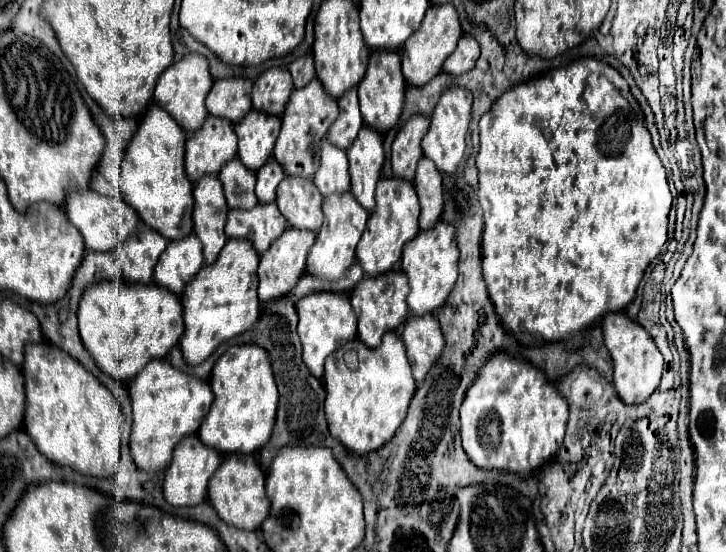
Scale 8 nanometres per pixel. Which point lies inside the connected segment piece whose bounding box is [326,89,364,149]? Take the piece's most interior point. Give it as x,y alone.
343,132

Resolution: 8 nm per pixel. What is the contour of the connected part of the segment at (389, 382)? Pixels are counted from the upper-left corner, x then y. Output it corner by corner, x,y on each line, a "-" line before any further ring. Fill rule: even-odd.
390,331
390,335
384,335
382,347
376,349
366,347
358,339
342,345
326,359
322,381
328,393
326,419
330,433
356,455
376,451
394,437
416,391
416,381
410,371
404,343
394,331
-
348,353
352,355
350,359

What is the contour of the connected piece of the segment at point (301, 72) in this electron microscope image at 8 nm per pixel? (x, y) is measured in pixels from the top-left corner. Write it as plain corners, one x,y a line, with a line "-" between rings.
310,53
294,59
290,65
288,65
290,73
292,73
292,81
294,81
294,87
300,89
304,87
306,83
310,83
310,79
314,77
314,59

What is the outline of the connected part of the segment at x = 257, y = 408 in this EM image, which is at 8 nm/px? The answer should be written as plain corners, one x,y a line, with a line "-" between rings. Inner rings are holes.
258,345
230,347
216,361
210,387
214,391
214,403
198,429
202,443
222,453
252,453
260,449
270,439
278,405
278,389
266,351

